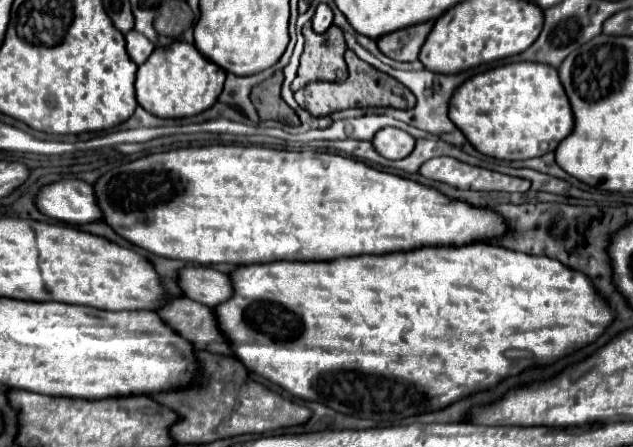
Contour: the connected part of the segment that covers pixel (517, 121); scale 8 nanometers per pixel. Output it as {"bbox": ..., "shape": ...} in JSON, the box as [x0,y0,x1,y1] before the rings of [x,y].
{"bbox":[449,63,573,161],"shape":[[[511,63],[467,79],[449,101],[455,127],[483,155],[507,161],[541,157],[571,133],[573,113],[557,69],[543,63]]]}

